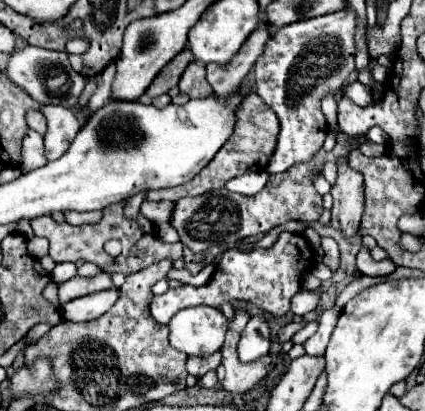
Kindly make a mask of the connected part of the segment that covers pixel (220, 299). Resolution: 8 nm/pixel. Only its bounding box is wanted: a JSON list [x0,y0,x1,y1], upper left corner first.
[151,232,315,324]

